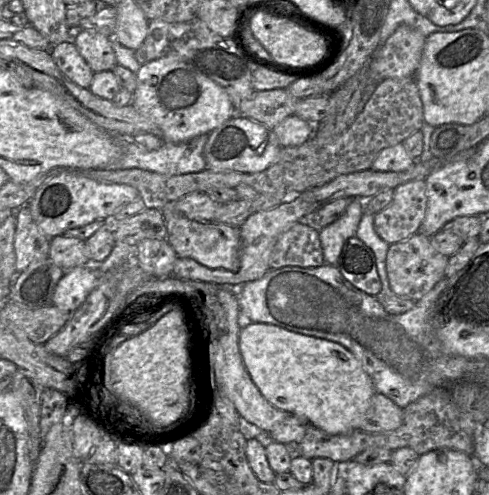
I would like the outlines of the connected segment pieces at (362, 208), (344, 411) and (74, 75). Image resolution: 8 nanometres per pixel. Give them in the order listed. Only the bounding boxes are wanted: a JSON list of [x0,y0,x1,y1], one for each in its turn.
[[319,198,367,265],[240,323,375,435],[50,39,94,87]]

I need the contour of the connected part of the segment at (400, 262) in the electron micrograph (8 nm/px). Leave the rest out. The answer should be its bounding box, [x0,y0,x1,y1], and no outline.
[386,233,448,302]

